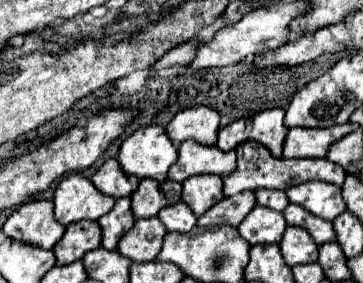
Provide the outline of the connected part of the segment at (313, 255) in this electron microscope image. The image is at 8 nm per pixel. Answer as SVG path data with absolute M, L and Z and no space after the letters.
M287 227L279 247L281 247L281 255L289 267L299 265L299 263L317 261L317 245L309 237L309 233L301 227Z

